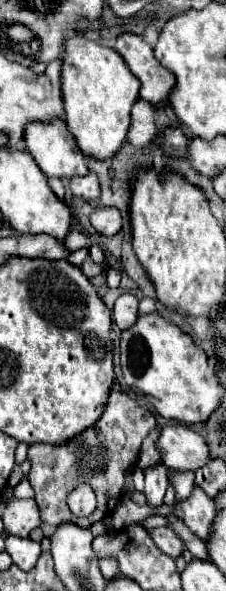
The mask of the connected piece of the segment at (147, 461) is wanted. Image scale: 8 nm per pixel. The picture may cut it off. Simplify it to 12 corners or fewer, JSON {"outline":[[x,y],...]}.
{"outline":[[160,425],[154,427],[140,447],[138,467],[148,469],[162,463],[156,451],[156,435]]}

